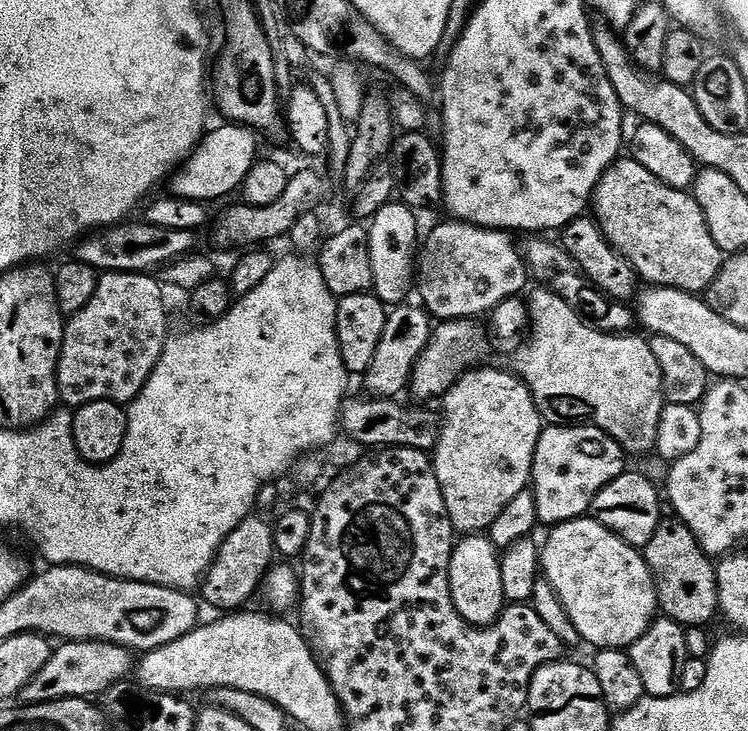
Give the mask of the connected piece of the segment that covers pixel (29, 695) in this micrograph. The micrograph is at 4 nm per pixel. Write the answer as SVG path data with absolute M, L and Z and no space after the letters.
M74 640L61 643L59 647L53 651L50 662L46 662L46 666L42 666L42 670L38 670L38 674L34 674L32 681L20 691L19 699L24 704L96 698L110 686L121 683L127 677L124 675L127 672L129 675L134 668L133 653L110 642Z

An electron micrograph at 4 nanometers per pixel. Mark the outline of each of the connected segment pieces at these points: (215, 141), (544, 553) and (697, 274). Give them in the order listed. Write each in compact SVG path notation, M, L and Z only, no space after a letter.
M231 122L221 123L221 128L216 128L201 136L196 149L188 155L188 159L176 169L171 177L172 184L171 195L182 200L199 200L201 202L213 202L220 200L223 196L228 196L232 191L243 189L246 174L254 167L258 159L256 153L257 133L246 124L233 124Z
M591 518L568 520L565 524L555 525L549 532L552 533L545 538L544 544L542 540L542 547L540 548L540 567L543 575L552 583L554 590L558 594L558 598L562 602L562 606L566 606L566 614L570 614L570 622L574 622L574 630L578 630L581 641L583 641L585 645L587 643L593 644L593 649L596 650L606 648L631 649L632 644L638 642L638 638L642 638L642 634L646 634L646 630L658 616L656 584L652 580L652 572L648 569L648 564L644 561L643 555L641 555L637 549L630 547L626 542L622 542L622 538L618 538L613 532L606 530L606 526L602 526L597 520Z
M616 159L602 174L590 204L593 209L596 207L594 219L612 243L613 250L622 258L626 258L626 262L630 262L637 277L645 285L704 294L720 273L722 253L706 226L702 206L698 206L696 197L691 191L666 186L661 180L654 178L654 174L646 170L646 166L638 166L636 160Z

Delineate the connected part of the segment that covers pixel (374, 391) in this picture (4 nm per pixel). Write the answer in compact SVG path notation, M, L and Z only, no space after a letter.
M405 302L393 307L386 318L382 338L378 342L378 351L374 362L370 362L368 371L363 373L362 380L369 393L376 398L396 398L400 391L407 389L412 377L412 370L422 350L426 350L428 340L432 337L434 320L419 303Z

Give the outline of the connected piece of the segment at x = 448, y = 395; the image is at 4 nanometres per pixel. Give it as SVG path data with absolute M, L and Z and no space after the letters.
M477 366L464 373L442 397L442 405L444 404L444 416L442 412L442 423L440 425L440 437L436 439L436 446L431 453L432 470L438 478L438 486L442 486L442 498L446 502L446 510L448 517L452 523L453 529L460 534L484 534L491 529L494 518L498 518L498 514L502 514L502 510L506 510L506 506L510 506L510 501L518 498L518 494L522 494L529 487L532 478L532 463L534 462L534 450L538 446L538 438L542 431L542 417L538 406L532 397L532 391L528 389L524 381L516 375L515 371L508 370L503 372L500 368L488 368L489 366Z

